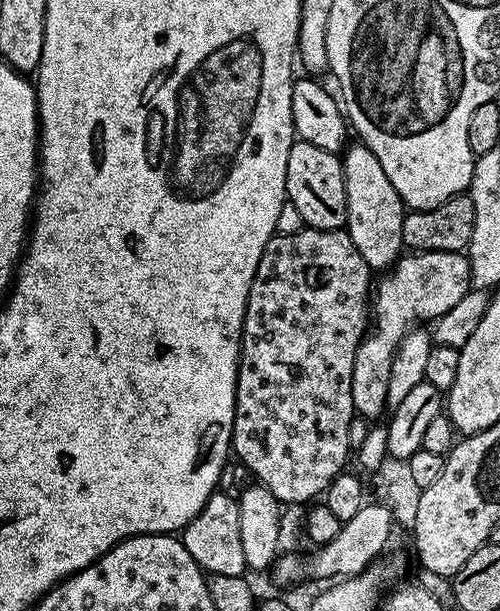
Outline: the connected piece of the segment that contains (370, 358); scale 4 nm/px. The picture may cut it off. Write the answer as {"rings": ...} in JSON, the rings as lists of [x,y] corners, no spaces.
{"rings":[[[413,251],[402,256],[382,277],[385,278],[378,285],[376,282],[375,292],[371,297],[371,328],[357,348],[351,375],[353,412],[361,419],[377,419],[380,418],[377,417],[380,413],[386,412],[387,379],[391,379],[391,363],[406,333],[418,323],[432,322],[451,311],[451,307],[455,307],[455,303],[459,303],[459,299],[463,299],[463,295],[471,288],[469,258],[464,252]]]}

